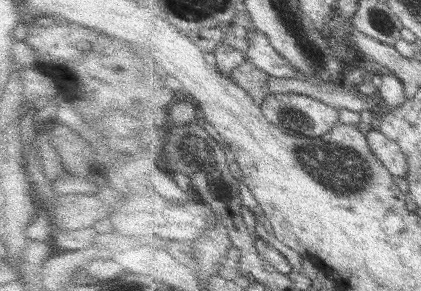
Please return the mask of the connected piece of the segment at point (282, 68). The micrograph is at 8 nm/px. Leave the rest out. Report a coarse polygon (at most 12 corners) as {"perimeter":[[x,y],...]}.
{"perimeter":[[255,26],[246,57],[279,78],[297,78],[298,70]]}

